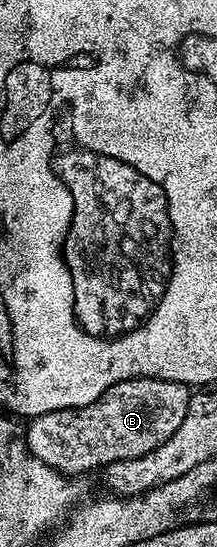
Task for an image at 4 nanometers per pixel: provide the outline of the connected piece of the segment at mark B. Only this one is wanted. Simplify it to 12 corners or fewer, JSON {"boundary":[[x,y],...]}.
{"boundary":[[129,379],[33,416],[26,450],[67,477],[152,453],[192,391]]}

